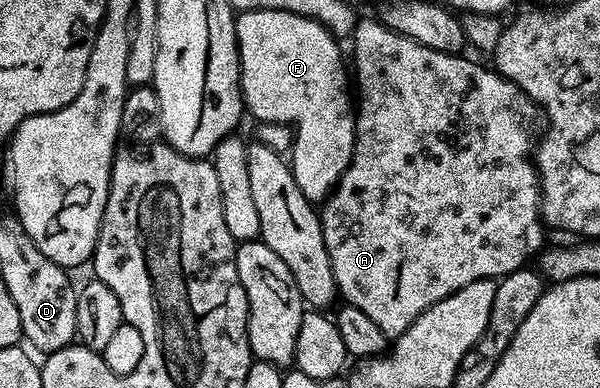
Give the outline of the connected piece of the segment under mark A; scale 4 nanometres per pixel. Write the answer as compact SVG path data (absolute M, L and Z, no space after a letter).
M382 19L361 20L354 25L355 33L351 36L351 48L355 51L353 76L360 80L355 149L350 166L322 205L321 219L325 248L332 263L338 295L346 303L369 314L369 318L381 326L388 338L394 338L409 330L409 326L413 326L425 309L432 308L437 302L449 298L449 294L469 286L469 282L507 276L518 268L528 267L532 263L531 259L534 261L543 252L545 225L541 215L539 173L533 159L533 140L531 144L531 123L535 120L535 112L537 116L537 108L514 82L500 76L494 67L482 68L477 61L466 60L463 54L429 50L429 46L421 46L421 42L405 38L405 34L397 34L397 30L385 26Z

